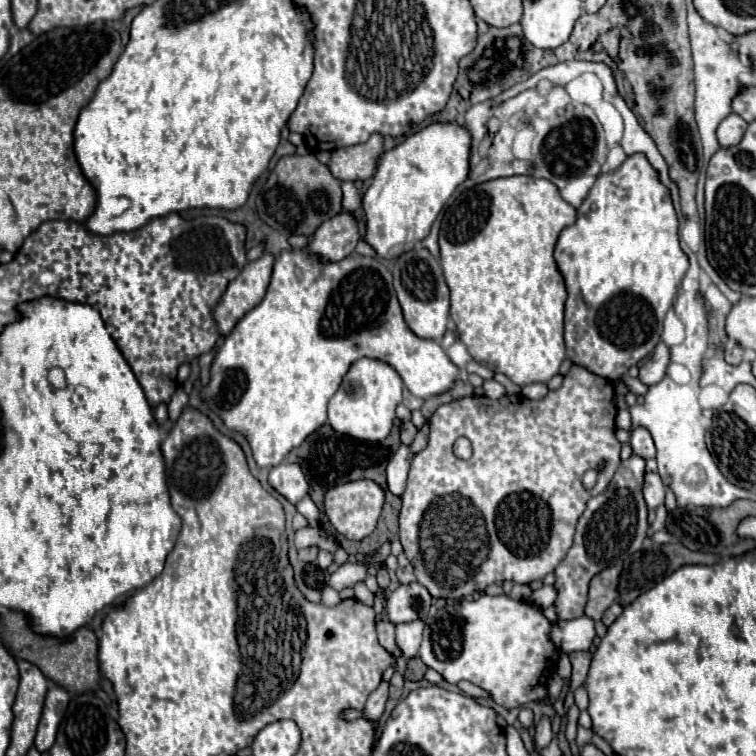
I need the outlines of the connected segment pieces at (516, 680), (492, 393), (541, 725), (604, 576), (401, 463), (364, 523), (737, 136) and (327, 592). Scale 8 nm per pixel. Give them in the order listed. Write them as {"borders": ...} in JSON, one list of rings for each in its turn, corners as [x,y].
{"borders":[[[[480,595],[474,601],[456,601],[452,605],[446,605],[440,611],[436,611],[434,617],[426,621],[424,627],[424,641],[420,647],[422,661],[436,669],[448,683],[458,683],[462,679],[482,687],[490,693],[490,697],[504,709],[514,709],[524,703],[538,701],[546,697],[546,683],[550,679],[550,673],[556,667],[558,661],[558,647],[550,639],[552,623],[542,615],[538,607],[526,601],[516,601],[502,595]]],[[[490,379],[490,381],[484,381],[484,391],[486,391],[486,395],[490,397],[490,399],[498,399],[498,397],[502,397],[506,391],[504,391],[504,387],[500,385],[500,383],[496,383],[494,379]]],[[[542,717],[536,727],[534,727],[534,743],[536,743],[536,749],[540,751],[542,747],[546,747],[552,739],[552,723],[550,723],[550,717]]],[[[612,565],[612,567],[606,567],[604,571],[600,571],[598,575],[592,577],[590,589],[588,589],[588,603],[584,609],[584,615],[590,617],[592,621],[600,621],[602,613],[618,597],[618,593],[616,593],[618,575],[620,575],[620,567]]],[[[400,445],[400,449],[394,453],[394,457],[388,463],[388,489],[394,495],[402,495],[404,493],[412,457],[414,457],[414,453],[410,451],[410,447],[408,445]]],[[[360,479],[360,481],[350,481],[350,483],[340,483],[334,485],[326,491],[324,495],[324,509],[334,525],[334,529],[344,535],[346,539],[364,539],[368,537],[378,521],[378,513],[382,511],[384,505],[384,489],[372,481],[372,479]]],[[[730,113],[720,125],[718,125],[718,143],[722,147],[732,147],[732,145],[738,145],[744,131],[746,131],[748,123],[736,115],[736,113]]],[[[324,585],[321,590],[321,601],[322,605],[332,607],[340,603],[340,597],[338,597],[338,591],[334,591],[332,587]]]]}

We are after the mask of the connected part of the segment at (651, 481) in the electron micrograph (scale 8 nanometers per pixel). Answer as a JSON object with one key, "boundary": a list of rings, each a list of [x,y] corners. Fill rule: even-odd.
{"boundary":[[[646,473],[644,477],[644,499],[650,509],[664,503],[664,483],[658,473]]]}

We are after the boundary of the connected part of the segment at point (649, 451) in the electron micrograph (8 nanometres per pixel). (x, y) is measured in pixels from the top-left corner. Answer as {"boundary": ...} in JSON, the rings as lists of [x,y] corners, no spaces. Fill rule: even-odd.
{"boundary":[[[634,427],[632,431],[632,439],[630,439],[630,445],[632,445],[632,451],[644,459],[650,459],[656,455],[656,447],[654,447],[654,441],[652,441],[652,435],[646,427]]]}

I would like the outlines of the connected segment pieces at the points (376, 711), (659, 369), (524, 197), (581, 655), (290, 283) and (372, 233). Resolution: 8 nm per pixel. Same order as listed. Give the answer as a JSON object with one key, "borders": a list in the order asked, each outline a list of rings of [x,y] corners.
{"borders":[[[[382,681],[378,685],[378,689],[374,689],[366,701],[366,707],[364,711],[360,711],[360,715],[366,715],[366,719],[380,719],[382,711],[384,711],[384,705],[388,701],[388,697],[384,697],[384,689],[388,689],[388,683]]],[[[660,341],[652,353],[652,357],[640,367],[640,379],[646,385],[656,385],[664,379],[666,367],[670,363],[670,349],[664,341]]],[[[500,177],[500,179],[492,179],[480,185],[474,185],[472,189],[464,191],[454,203],[452,207],[446,209],[444,219],[442,219],[442,229],[440,229],[440,263],[444,269],[444,277],[446,283],[450,287],[450,317],[456,323],[456,329],[460,333],[460,339],[466,343],[470,355],[474,357],[474,361],[478,361],[480,365],[486,365],[492,371],[500,371],[504,375],[508,375],[508,379],[516,385],[528,385],[528,383],[548,383],[556,373],[560,363],[566,357],[566,347],[564,347],[564,303],[566,303],[566,285],[564,285],[564,277],[554,261],[554,245],[558,241],[558,235],[564,227],[572,225],[576,219],[576,209],[566,203],[560,193],[558,187],[548,181],[548,179],[538,179],[538,177]]],[[[574,651],[568,655],[570,661],[572,661],[572,685],[570,685],[570,691],[574,691],[576,687],[580,687],[586,679],[586,673],[588,673],[588,667],[592,663],[592,653],[590,651]]],[[[290,249],[290,251],[282,251],[280,257],[276,259],[274,263],[274,273],[272,273],[272,281],[268,285],[268,291],[264,295],[264,299],[254,307],[250,309],[238,323],[236,327],[232,329],[232,333],[228,337],[224,337],[218,353],[216,353],[216,359],[212,363],[212,381],[210,385],[202,391],[202,397],[208,401],[208,405],[212,403],[212,411],[216,411],[222,421],[226,423],[228,429],[234,429],[234,431],[240,431],[248,437],[250,441],[250,447],[252,447],[252,453],[254,453],[254,459],[258,463],[258,467],[274,467],[278,463],[282,463],[282,459],[294,449],[298,447],[310,433],[314,433],[320,425],[326,423],[326,405],[328,405],[328,399],[338,391],[340,383],[342,383],[342,377],[346,375],[346,371],[350,369],[350,365],[362,357],[370,357],[370,359],[378,359],[378,361],[384,361],[388,363],[392,369],[396,369],[396,373],[402,377],[406,389],[416,395],[416,397],[432,397],[432,395],[440,395],[444,391],[448,391],[452,387],[452,383],[456,381],[456,375],[458,375],[458,369],[456,365],[448,359],[446,351],[440,347],[440,343],[436,341],[430,341],[430,339],[418,339],[406,325],[404,321],[404,315],[402,315],[402,307],[396,299],[396,291],[392,287],[392,273],[388,271],[386,265],[382,265],[378,259],[374,257],[364,257],[364,255],[348,255],[344,257],[342,261],[322,261],[320,255],[316,253],[310,253],[306,249]]],[[[434,121],[424,129],[408,135],[394,149],[384,151],[378,157],[376,173],[374,173],[368,191],[364,193],[362,207],[366,211],[366,241],[376,249],[376,253],[384,259],[396,259],[402,253],[410,251],[418,241],[422,241],[438,217],[444,203],[450,199],[454,189],[466,181],[470,171],[470,147],[472,137],[470,131],[456,121]]]]}

